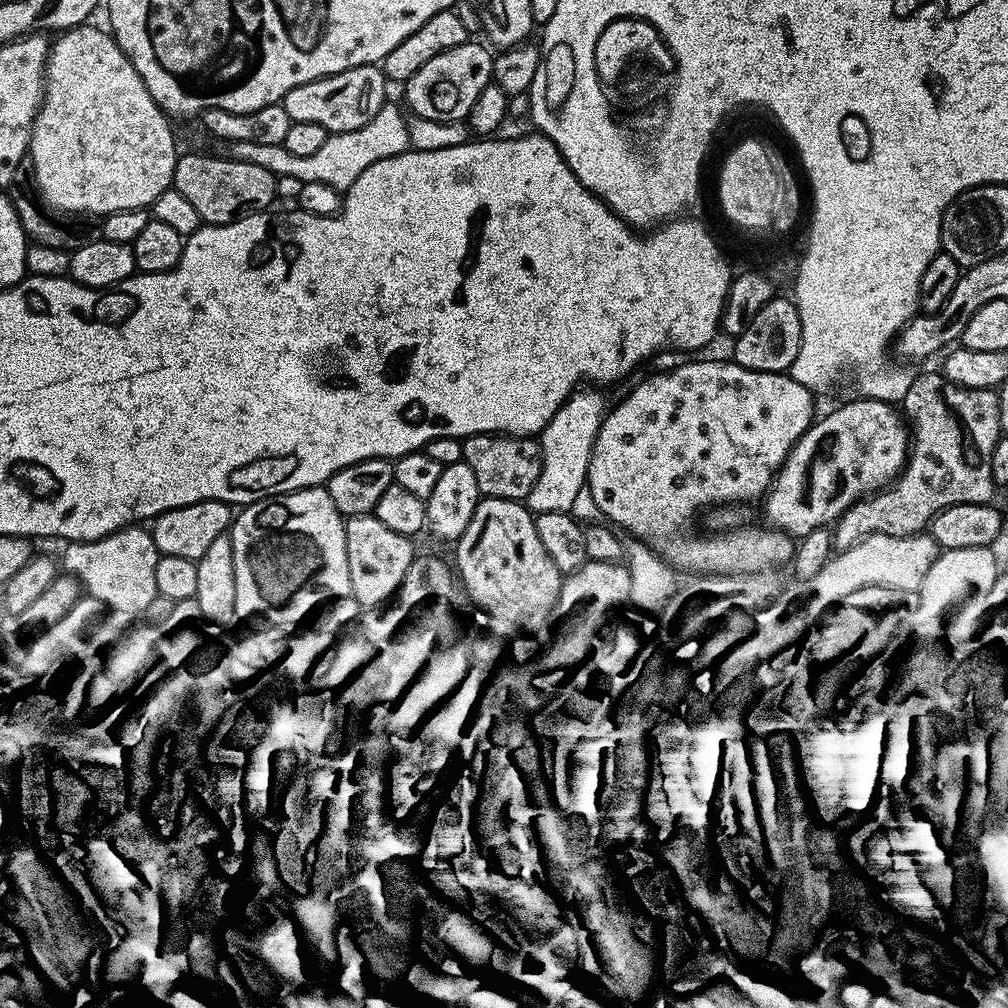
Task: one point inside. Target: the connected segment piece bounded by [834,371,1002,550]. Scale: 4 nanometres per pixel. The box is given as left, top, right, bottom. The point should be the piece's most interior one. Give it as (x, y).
(955, 429)

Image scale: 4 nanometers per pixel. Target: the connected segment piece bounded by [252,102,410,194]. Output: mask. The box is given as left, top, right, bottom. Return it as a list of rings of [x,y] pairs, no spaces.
[[[392,102],[385,103],[384,108],[378,110],[378,114],[374,114],[374,118],[370,118],[370,122],[366,122],[364,126],[358,126],[358,130],[329,134],[326,142],[322,142],[322,146],[318,146],[318,150],[314,150],[314,154],[306,154],[306,158],[298,158],[294,154],[290,154],[285,150],[283,144],[267,144],[264,148],[252,148],[252,164],[255,160],[260,160],[258,166],[262,166],[262,170],[270,170],[278,178],[293,176],[306,184],[322,182],[326,186],[334,186],[342,194],[347,193],[348,188],[354,186],[358,174],[362,174],[362,170],[374,166],[374,162],[382,162],[382,158],[394,158],[398,154],[409,151],[409,121],[406,119],[405,113],[401,112],[392,105]]]

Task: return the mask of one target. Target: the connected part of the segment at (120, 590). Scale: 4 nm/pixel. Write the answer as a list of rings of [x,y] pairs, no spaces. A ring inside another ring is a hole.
[[[144,526],[120,528],[114,534],[97,540],[77,540],[69,543],[62,556],[65,573],[77,576],[80,587],[87,595],[98,598],[117,617],[140,616],[147,613],[156,596],[154,570],[161,555],[151,531]]]

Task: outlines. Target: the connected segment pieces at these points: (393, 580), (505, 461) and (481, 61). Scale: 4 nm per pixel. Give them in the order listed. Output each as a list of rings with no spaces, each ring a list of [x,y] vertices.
[[[375,514],[349,516],[345,519],[346,558],[350,566],[350,595],[365,610],[387,605],[397,595],[402,578],[414,557],[413,541],[402,534],[394,534],[390,526],[382,526]]]
[[[483,432],[463,441],[464,458],[478,480],[481,497],[527,501],[540,473],[540,441],[532,436]]]
[[[467,42],[440,51],[430,57],[416,73],[406,81],[408,87],[407,111],[413,117],[439,121],[463,121],[470,114],[470,106],[478,102],[478,94],[490,83],[494,56],[480,44]]]

